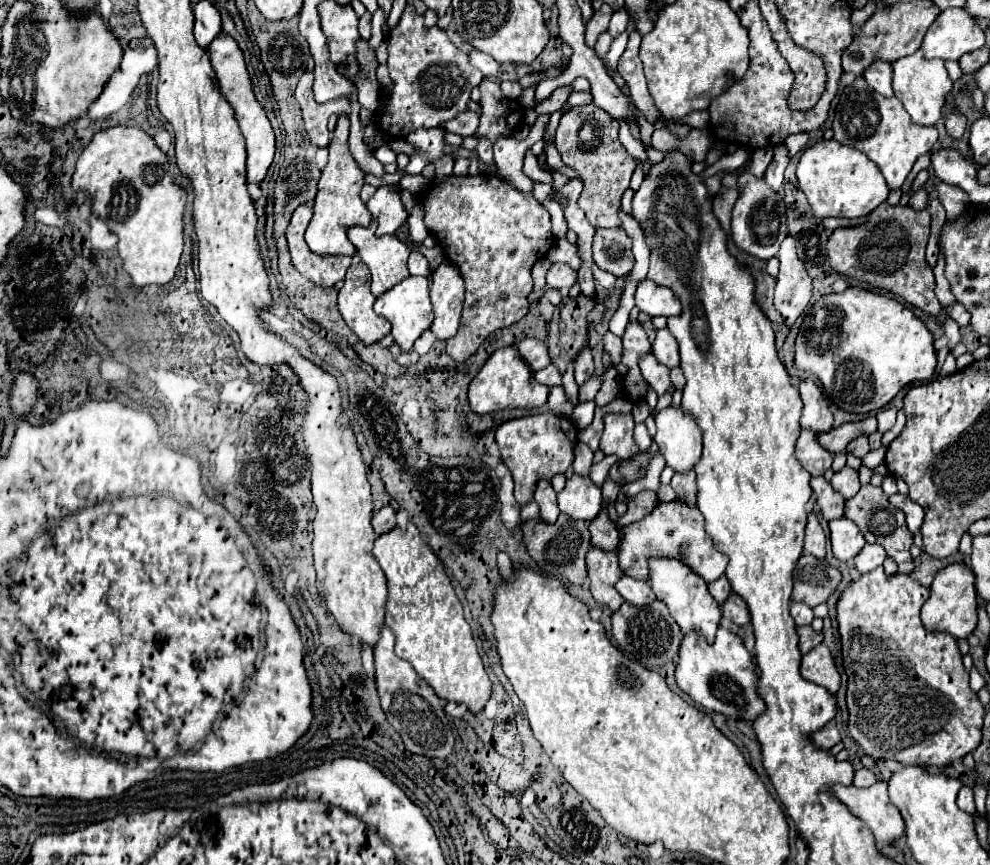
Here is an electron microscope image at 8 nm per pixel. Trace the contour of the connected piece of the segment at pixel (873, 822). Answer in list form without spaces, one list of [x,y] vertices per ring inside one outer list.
[[[875,782],[869,788],[833,784],[831,794],[873,832],[877,842],[891,842],[905,832],[899,810],[889,802],[885,782]]]

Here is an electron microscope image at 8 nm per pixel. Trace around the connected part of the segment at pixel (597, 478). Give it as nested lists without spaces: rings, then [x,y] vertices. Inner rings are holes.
[[[605,456],[605,458],[603,458],[603,462],[599,462],[599,464],[593,464],[589,474],[592,482],[601,487],[605,482],[605,478],[607,478],[607,472],[609,472],[609,468],[611,468],[615,462],[617,462],[617,458],[615,458],[615,456]]]

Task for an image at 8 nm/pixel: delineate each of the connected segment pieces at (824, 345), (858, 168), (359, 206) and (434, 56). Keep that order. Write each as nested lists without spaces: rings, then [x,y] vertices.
[[[855,286],[841,294],[821,296],[809,308],[795,340],[795,366],[813,374],[825,388],[831,402],[841,410],[869,414],[881,410],[907,384],[931,380],[937,366],[937,356],[933,348],[933,336],[907,306],[889,296]]]
[[[819,140],[809,146],[799,158],[797,180],[817,218],[867,216],[889,196],[881,170],[865,154],[855,148],[847,148],[837,140]]]
[[[343,114],[339,116],[337,128],[329,142],[329,164],[321,172],[313,206],[313,218],[305,232],[309,248],[321,256],[355,256],[357,250],[347,240],[347,230],[351,226],[369,226],[371,222],[371,214],[365,210],[365,204],[359,198],[363,186],[363,172],[359,170],[357,162],[351,158],[347,150],[347,136],[349,136],[349,122],[347,116]]]
[[[407,6],[395,28],[387,36],[389,48],[389,76],[393,82],[391,92],[381,92],[379,96],[379,128],[385,136],[407,138],[417,128],[433,128],[455,118],[459,110],[467,108],[469,94],[481,84],[483,74],[469,64],[469,56],[461,52],[449,38],[447,32],[433,26],[423,26],[423,16]]]

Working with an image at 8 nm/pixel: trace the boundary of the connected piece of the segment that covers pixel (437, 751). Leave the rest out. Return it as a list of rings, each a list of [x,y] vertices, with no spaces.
[[[383,628],[383,634],[373,650],[375,654],[375,670],[377,670],[377,690],[381,696],[381,708],[389,720],[389,724],[399,732],[405,748],[413,754],[421,754],[427,758],[441,758],[447,760],[453,746],[455,746],[455,736],[451,732],[449,726],[449,718],[445,714],[445,702],[441,698],[435,696],[435,692],[431,690],[431,686],[427,686],[427,682],[423,682],[423,678],[419,678],[419,674],[415,674],[413,666],[399,658],[393,652],[393,634]]]

